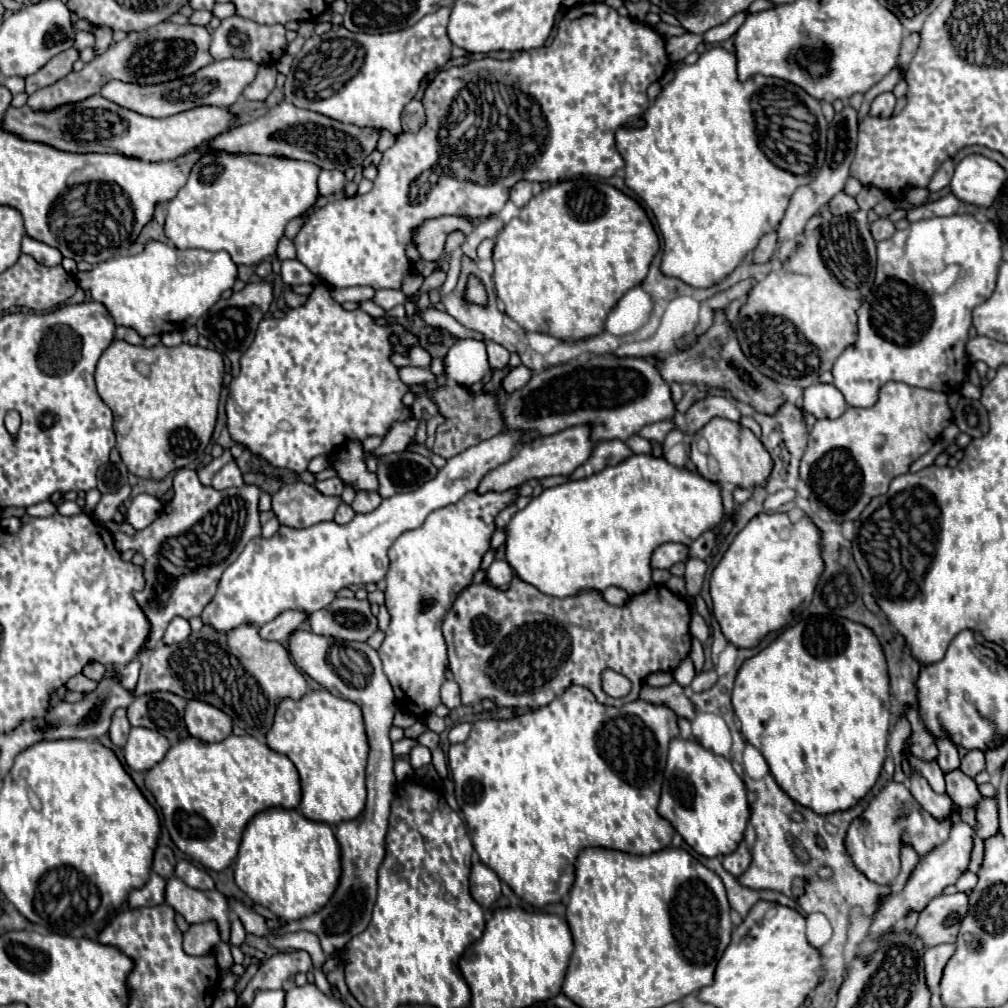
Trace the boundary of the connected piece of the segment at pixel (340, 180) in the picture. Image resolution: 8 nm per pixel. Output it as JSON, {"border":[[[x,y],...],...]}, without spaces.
{"border":[[[320,171],[320,177],[318,177],[318,191],[320,195],[332,195],[332,193],[338,193],[342,191],[346,185],[346,177],[342,171]]]}

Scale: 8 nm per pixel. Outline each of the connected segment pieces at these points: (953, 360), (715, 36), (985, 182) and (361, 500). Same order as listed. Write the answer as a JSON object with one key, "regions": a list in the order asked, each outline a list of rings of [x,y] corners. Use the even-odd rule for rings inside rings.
{"regions":[[[[950,215],[950,217],[932,217],[932,219],[922,219],[922,221],[916,221],[916,223],[910,223],[908,229],[902,229],[902,231],[896,231],[894,237],[886,239],[886,241],[880,241],[878,243],[878,269],[876,269],[876,277],[874,277],[874,287],[872,287],[872,293],[866,295],[866,299],[862,301],[860,309],[858,309],[858,337],[852,345],[846,347],[846,351],[836,359],[834,367],[832,367],[832,375],[834,375],[834,387],[844,395],[846,403],[850,407],[872,407],[876,401],[878,401],[878,393],[880,393],[880,387],[886,385],[888,381],[902,381],[906,385],[912,385],[912,387],[922,387],[922,389],[932,389],[932,391],[942,391],[942,393],[954,393],[962,387],[966,375],[968,375],[968,369],[970,369],[970,359],[966,355],[966,343],[970,341],[970,327],[972,327],[972,309],[984,301],[990,299],[992,291],[994,291],[994,285],[996,285],[996,275],[998,275],[998,267],[1000,267],[1000,261],[1002,261],[1002,241],[1000,233],[996,231],[996,227],[992,223],[980,223],[976,221],[972,215]],[[956,263],[960,267],[960,275],[956,279],[956,283],[944,293],[934,293],[930,283],[928,283],[928,273],[940,273],[944,271],[948,265]]],[[[742,11],[742,13],[734,15],[728,23],[724,23],[724,25],[720,25],[720,27],[714,27],[714,29],[706,31],[706,33],[704,33],[704,41],[708,41],[708,43],[726,41],[728,37],[732,37],[732,35],[738,31],[738,27],[744,23],[746,17],[748,17],[748,11]]],[[[968,155],[956,165],[950,189],[960,201],[976,207],[990,207],[1004,179],[1006,173],[996,161],[982,155]]],[[[358,491],[356,493],[356,499],[354,499],[354,503],[352,503],[352,509],[356,511],[356,513],[372,513],[378,505],[380,505],[380,495],[378,493],[374,493],[374,491]]]]}

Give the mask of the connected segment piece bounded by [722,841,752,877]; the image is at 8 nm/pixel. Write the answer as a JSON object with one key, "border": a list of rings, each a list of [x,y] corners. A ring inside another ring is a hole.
{"border":[[[744,841],[738,845],[738,849],[736,849],[734,853],[722,857],[722,865],[724,865],[724,869],[726,869],[728,873],[732,873],[734,877],[740,877],[740,875],[748,869],[750,861],[752,861],[752,857],[750,857],[750,849],[748,849],[748,845],[746,845]]]}

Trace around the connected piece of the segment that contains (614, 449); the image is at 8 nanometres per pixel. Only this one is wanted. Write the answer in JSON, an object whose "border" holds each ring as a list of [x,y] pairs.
{"border":[[[600,441],[596,443],[592,455],[588,457],[586,463],[582,463],[572,475],[570,479],[584,479],[596,471],[602,471],[604,467],[616,465],[616,463],[624,463],[624,459],[632,457],[632,449],[624,443],[624,441]]]}

